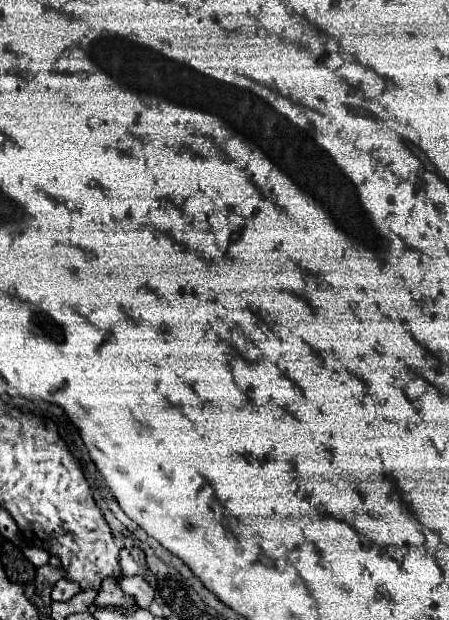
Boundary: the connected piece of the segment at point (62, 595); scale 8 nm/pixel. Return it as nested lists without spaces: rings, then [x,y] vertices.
[[[61,579],[57,581],[57,585],[53,587],[53,601],[69,601],[73,595],[77,595],[81,591],[81,587],[77,583],[71,583],[69,579]]]

